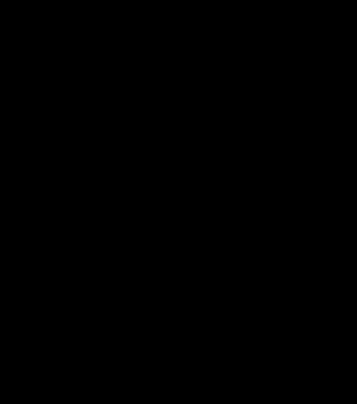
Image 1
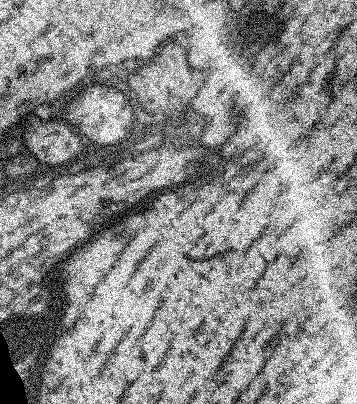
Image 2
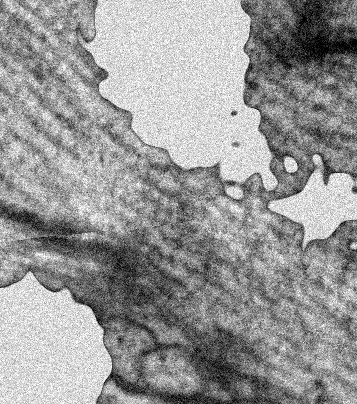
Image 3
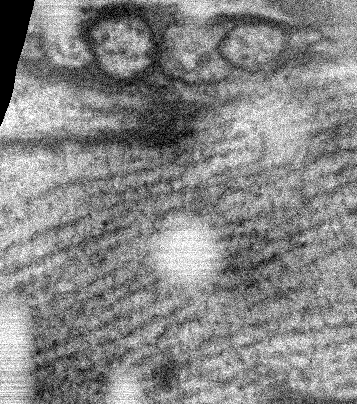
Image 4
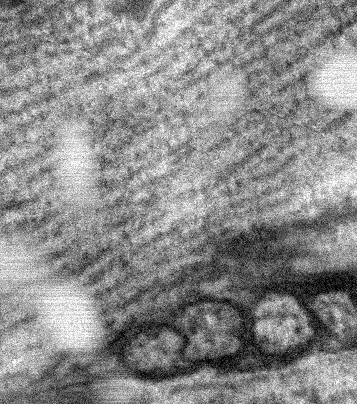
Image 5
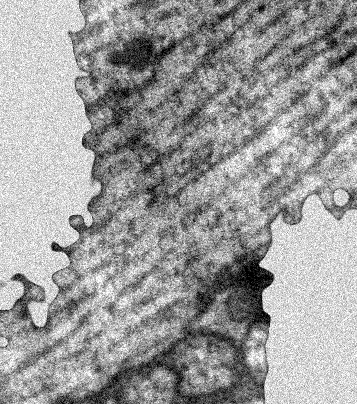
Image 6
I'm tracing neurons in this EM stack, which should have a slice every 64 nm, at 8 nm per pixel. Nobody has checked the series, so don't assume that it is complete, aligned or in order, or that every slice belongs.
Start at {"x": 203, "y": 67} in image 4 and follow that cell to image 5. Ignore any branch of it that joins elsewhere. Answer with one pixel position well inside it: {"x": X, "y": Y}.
{"x": 214, "y": 330}

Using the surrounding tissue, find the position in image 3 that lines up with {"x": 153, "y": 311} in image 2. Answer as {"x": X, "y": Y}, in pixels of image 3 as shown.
{"x": 69, "y": 131}

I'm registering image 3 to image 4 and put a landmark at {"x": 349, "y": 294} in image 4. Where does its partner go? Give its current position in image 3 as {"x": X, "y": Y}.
{"x": 356, "y": 157}

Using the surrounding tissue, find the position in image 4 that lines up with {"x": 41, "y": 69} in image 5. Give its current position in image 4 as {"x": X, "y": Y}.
{"x": 307, "y": 340}

